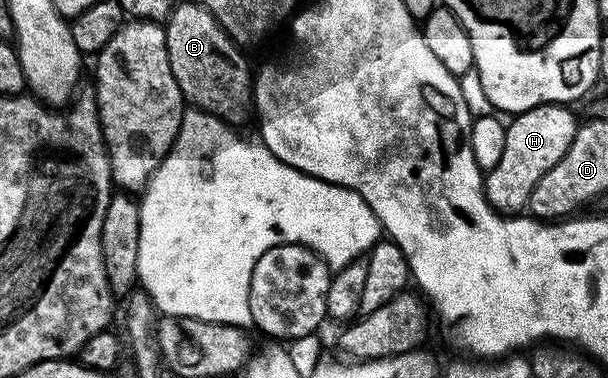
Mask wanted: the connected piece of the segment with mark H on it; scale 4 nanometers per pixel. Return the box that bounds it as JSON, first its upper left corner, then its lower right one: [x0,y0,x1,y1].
[484,104,578,214]

